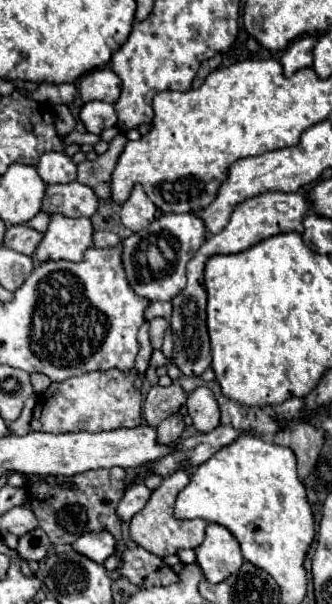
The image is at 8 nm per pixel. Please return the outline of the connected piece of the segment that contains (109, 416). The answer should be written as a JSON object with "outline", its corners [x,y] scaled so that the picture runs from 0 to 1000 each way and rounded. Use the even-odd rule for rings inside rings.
{"outline":[[[452,500],[440,510],[440,533],[422,543],[422,583],[416,596],[404,599],[404,616],[380,623],[380,616],[355,616],[349,609],[319,616],[265,616],[247,623],[205,626],[193,632],[157,636],[139,649],[114,656],[102,672],[102,689],[90,699],[90,715],[301,715],[301,712],[343,712],[343,709],[404,709],[428,702],[428,652],[404,639],[410,626],[440,616],[446,596],[458,586],[446,540],[452,530],[470,523],[506,526],[518,517],[512,500]]]}

